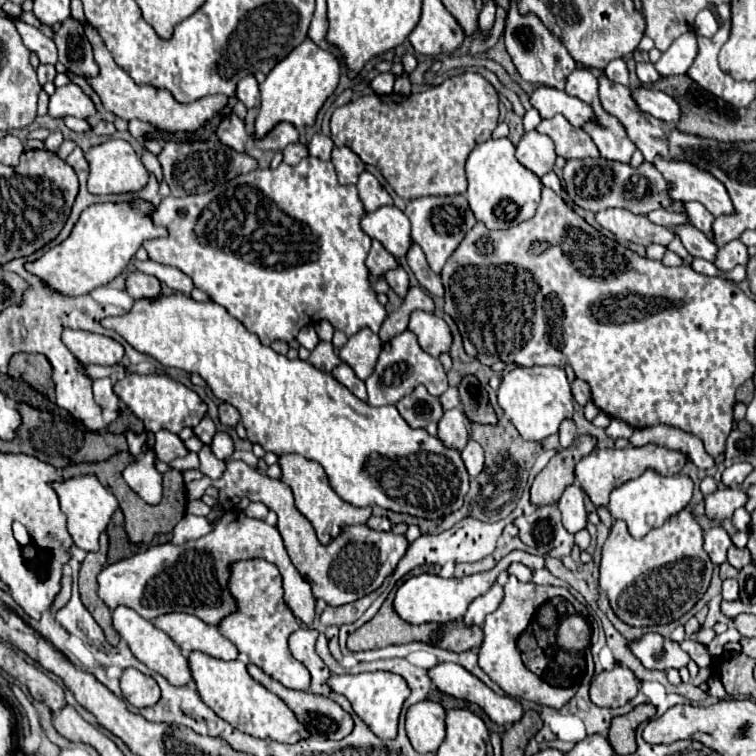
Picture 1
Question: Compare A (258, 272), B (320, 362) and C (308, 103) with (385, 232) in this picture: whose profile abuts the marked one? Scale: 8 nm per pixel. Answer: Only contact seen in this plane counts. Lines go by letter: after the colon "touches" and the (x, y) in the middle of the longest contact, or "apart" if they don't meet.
A: touches (362, 229)
B: apart
C: apart

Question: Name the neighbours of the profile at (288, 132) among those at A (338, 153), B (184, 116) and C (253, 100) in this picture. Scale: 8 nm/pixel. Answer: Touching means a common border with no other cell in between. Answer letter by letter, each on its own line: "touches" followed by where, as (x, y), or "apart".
A: apart
B: apart
C: apart

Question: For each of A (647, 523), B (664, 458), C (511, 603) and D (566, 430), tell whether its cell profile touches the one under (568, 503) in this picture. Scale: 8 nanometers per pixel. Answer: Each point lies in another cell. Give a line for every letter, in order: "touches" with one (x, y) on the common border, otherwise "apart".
A: apart
B: touches (581, 487)
C: apart
D: apart

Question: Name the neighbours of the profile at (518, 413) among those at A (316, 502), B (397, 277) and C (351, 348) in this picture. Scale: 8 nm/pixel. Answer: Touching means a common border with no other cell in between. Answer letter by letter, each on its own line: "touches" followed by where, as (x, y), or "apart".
A: apart
B: apart
C: apart

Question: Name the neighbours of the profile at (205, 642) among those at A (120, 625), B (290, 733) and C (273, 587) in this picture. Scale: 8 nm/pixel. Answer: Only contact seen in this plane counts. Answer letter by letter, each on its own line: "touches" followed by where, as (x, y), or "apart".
A: touches (168, 636)
B: touches (211, 656)
C: touches (227, 638)

